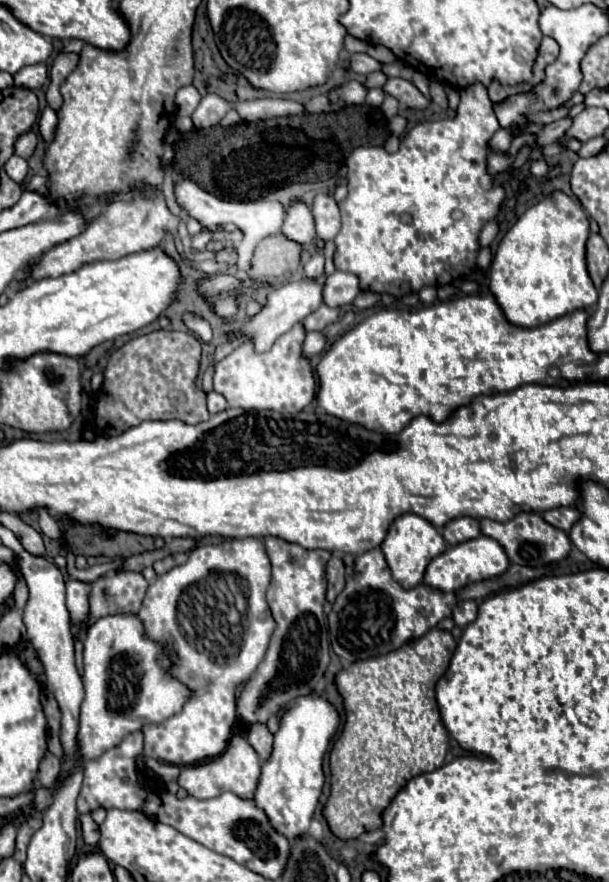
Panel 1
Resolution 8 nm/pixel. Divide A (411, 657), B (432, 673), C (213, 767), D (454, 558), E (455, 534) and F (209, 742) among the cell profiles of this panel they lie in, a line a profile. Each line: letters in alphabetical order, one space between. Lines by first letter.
A B
C
D
E
F

